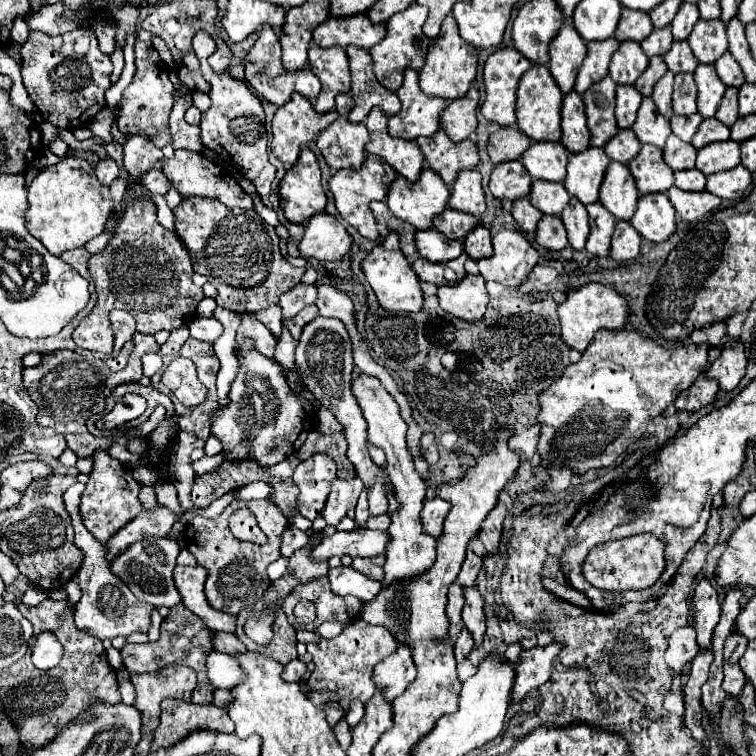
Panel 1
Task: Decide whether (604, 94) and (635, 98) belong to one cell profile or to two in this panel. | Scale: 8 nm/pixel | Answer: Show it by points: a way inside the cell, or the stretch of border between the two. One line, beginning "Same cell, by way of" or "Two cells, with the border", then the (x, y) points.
Two cells, with the border (618, 85), (616, 90), (616, 107), (614, 110), (615, 117), (618, 123), (618, 128)

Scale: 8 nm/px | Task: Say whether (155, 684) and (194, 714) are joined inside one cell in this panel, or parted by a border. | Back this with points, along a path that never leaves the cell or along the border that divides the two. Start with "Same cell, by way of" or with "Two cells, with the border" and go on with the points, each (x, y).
Two cells, with the border (152, 735), (155, 732), (155, 729), (157, 729), (157, 727), (159, 726), (161, 714), (160, 704), (165, 699), (173, 698), (181, 701), (191, 702)

